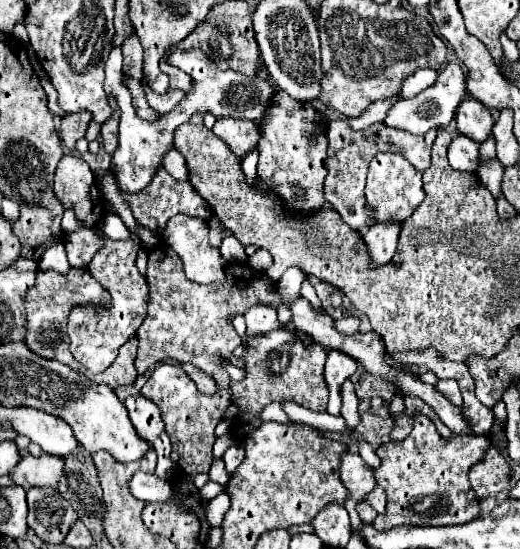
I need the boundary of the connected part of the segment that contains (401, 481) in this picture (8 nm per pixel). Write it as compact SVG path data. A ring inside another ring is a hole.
M416 415L414 429L404 441L390 441L376 449L378 457L382 459L382 465L376 471L376 483L386 491L388 505L386 513L378 515L372 525L378 527L378 531L388 531L390 527L398 525L438 527L438 525L472 521L480 511L480 503L470 487L468 469L484 457L486 449L488 449L488 437L484 435L450 435L450 439L442 439L442 435L436 431L434 423L426 415Z

